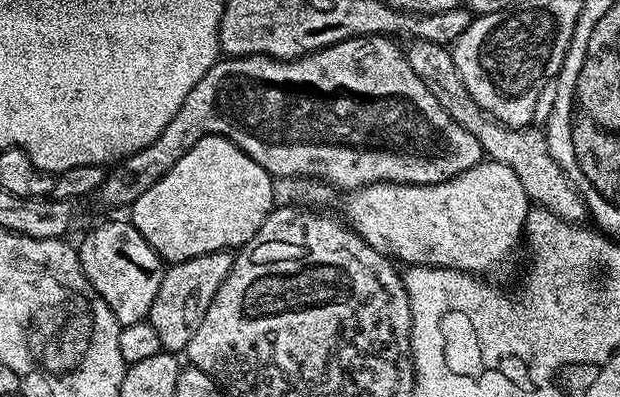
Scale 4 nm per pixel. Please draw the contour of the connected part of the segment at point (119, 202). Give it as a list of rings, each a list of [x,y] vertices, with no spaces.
[[[372,35],[346,39],[300,59],[271,59],[267,55],[220,58],[209,73],[193,85],[193,93],[185,97],[185,105],[177,109],[177,117],[165,125],[163,132],[140,151],[126,156],[125,162],[119,165],[124,167],[104,178],[97,198],[107,207],[130,208],[137,197],[157,185],[197,141],[210,135],[224,135],[233,141],[273,177],[307,175],[303,177],[322,181],[335,189],[368,187],[371,183],[444,183],[484,162],[477,137],[473,137],[469,129],[461,129],[461,125],[441,109],[441,101],[429,93],[425,81],[413,71],[406,50],[395,43],[398,42],[386,35]]]

